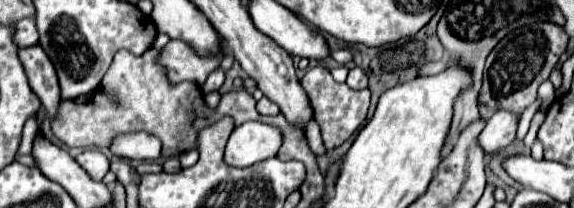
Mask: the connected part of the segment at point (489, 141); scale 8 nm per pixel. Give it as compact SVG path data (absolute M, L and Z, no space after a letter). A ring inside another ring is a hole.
M499 110L499 114L493 114L487 120L485 128L477 136L477 142L485 154L493 154L515 140L515 130L517 130L515 118L511 118L511 114L503 112L503 110Z

